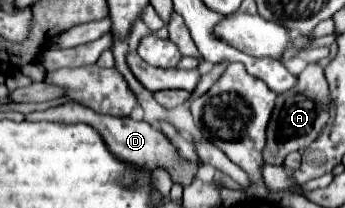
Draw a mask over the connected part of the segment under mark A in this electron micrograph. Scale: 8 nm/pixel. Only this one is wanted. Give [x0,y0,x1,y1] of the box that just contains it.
[263,63,329,165]

